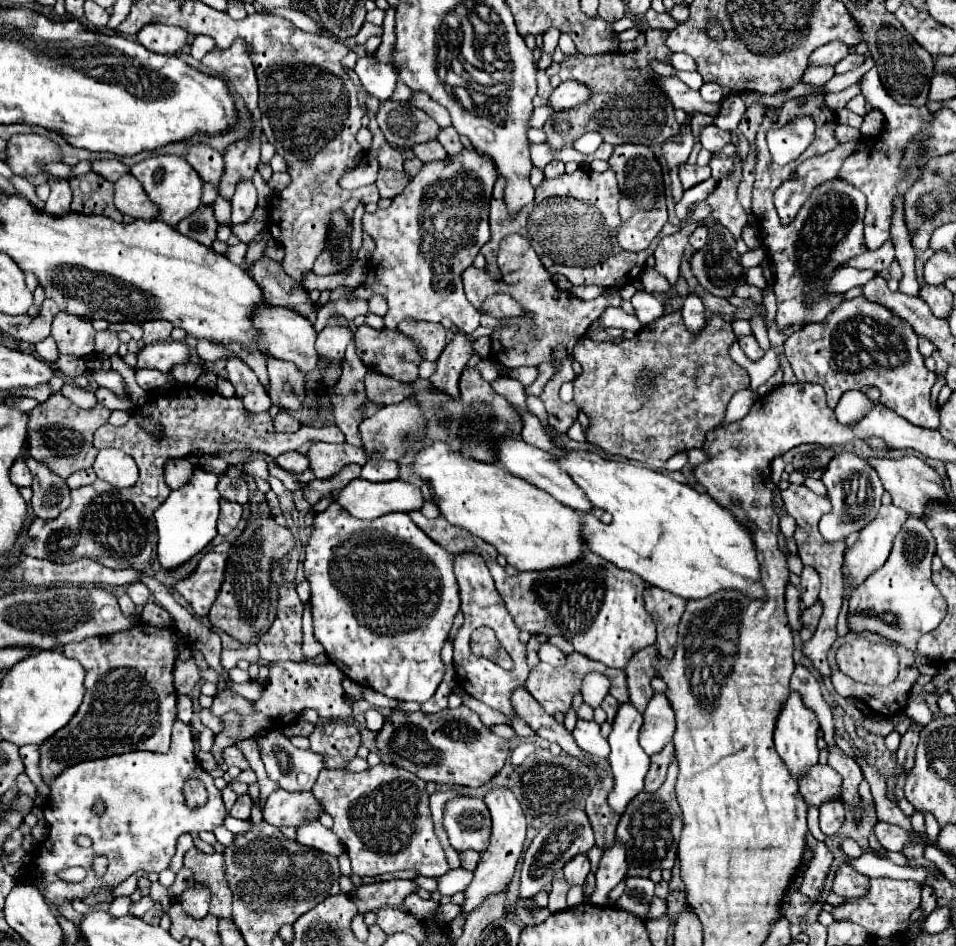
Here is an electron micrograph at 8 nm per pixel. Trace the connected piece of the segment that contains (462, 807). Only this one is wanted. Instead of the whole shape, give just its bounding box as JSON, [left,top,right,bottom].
[442,797,492,853]

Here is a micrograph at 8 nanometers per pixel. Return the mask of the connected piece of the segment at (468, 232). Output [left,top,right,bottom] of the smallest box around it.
[350,149,524,333]

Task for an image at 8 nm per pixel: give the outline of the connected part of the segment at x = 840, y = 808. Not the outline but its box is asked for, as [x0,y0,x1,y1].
[820,801,846,837]

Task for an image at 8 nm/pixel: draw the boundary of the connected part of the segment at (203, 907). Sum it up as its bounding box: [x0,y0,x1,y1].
[180,885,210,919]

